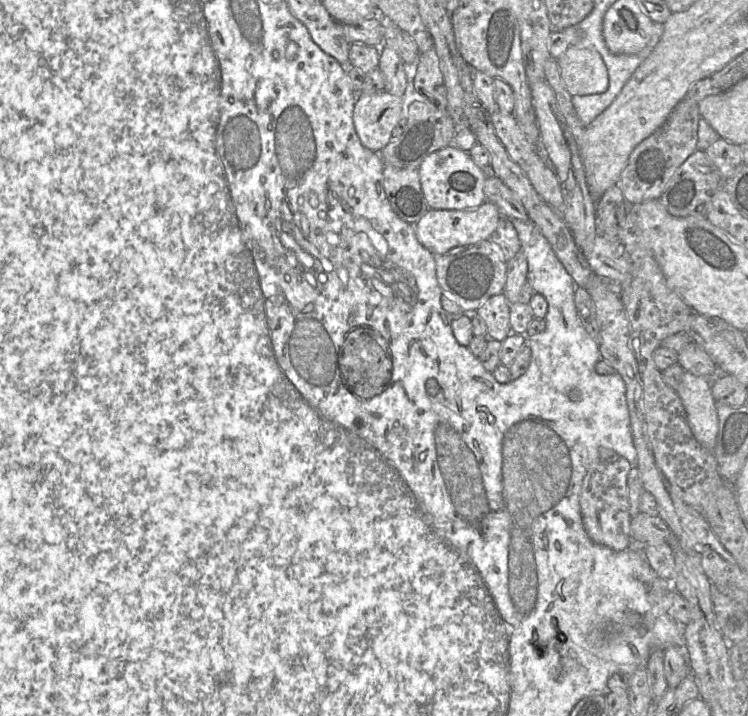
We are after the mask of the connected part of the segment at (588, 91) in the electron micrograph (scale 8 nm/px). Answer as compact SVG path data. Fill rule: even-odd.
M568 48L558 59L558 65L565 87L572 96L599 94L608 88L607 67L595 50Z

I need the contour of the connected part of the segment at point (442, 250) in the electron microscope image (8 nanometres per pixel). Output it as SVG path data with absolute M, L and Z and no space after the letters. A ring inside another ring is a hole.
M485 200L472 209L428 209L414 224L415 235L419 242L435 256L448 253L458 246L472 245L489 239L497 227L501 214L496 205Z

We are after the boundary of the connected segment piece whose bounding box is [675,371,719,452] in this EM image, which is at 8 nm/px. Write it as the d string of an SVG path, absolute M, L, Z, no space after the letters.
M685 371L675 391L684 406L694 438L713 452L718 433L717 405L711 391L712 380Z

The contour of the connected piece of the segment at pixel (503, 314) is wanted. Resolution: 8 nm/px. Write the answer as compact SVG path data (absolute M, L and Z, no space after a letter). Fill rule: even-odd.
M503 293L487 299L475 313L487 326L487 338L504 341L512 333L510 325L510 304Z

